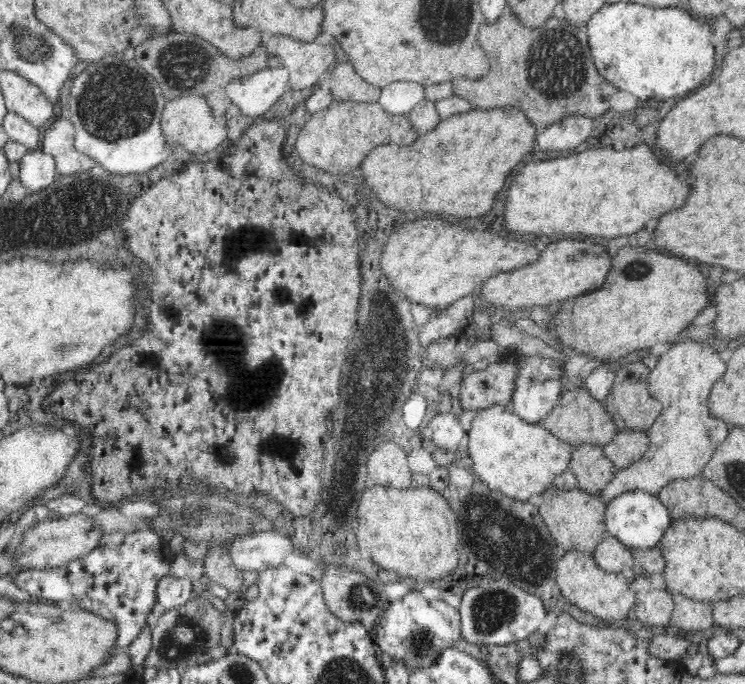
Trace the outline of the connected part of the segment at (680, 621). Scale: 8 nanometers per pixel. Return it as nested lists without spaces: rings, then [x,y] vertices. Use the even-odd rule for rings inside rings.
[[[672,593],[675,602],[673,619],[682,632],[704,633],[714,622],[712,602],[693,599],[686,593]]]

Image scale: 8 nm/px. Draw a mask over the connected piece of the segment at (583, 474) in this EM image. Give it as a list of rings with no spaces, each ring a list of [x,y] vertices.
[[[586,441],[574,445],[570,470],[574,471],[580,488],[589,494],[599,493],[617,469],[600,443]]]

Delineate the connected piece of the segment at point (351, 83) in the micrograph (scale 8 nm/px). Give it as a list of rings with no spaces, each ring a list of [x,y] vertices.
[[[351,60],[341,62],[330,72],[330,88],[334,99],[378,101],[381,87],[365,80]]]

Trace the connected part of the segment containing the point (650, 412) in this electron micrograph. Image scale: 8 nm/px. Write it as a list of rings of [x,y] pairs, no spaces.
[[[641,359],[618,368],[610,394],[606,395],[604,402],[610,415],[616,419],[619,430],[636,428],[648,430],[654,419],[663,410],[662,401],[656,399],[650,392],[649,378],[650,368]]]

